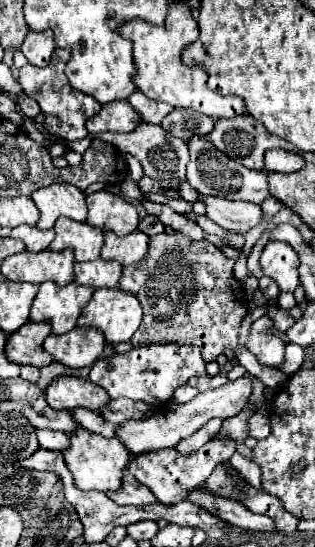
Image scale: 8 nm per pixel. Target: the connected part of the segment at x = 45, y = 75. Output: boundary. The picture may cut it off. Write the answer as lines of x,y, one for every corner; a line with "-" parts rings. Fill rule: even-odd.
56,48
56,52
52,54
52,60
46,68
38,68
38,66
32,66
32,64
26,64
22,70
20,70
20,86
24,90
26,96
34,98
40,108
42,108
42,114
44,114
44,130
54,136
54,138
62,138
62,140
82,140
86,138
88,130
86,130
86,120
90,116
94,116
96,112
100,112
100,102
94,100
92,96
72,88
64,76
64,66
68,64
70,60
70,52
68,48

